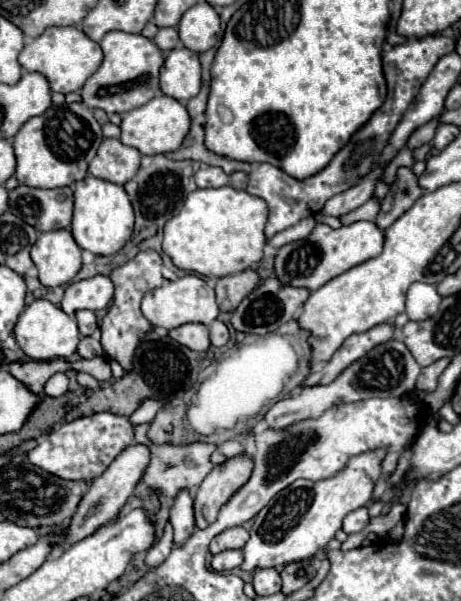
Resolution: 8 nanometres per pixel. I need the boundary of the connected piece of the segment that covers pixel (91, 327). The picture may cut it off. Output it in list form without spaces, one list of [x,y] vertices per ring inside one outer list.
[[[77,310],[75,312],[75,320],[77,320],[79,332],[83,336],[97,334],[97,318],[95,318],[95,314],[91,310]]]

